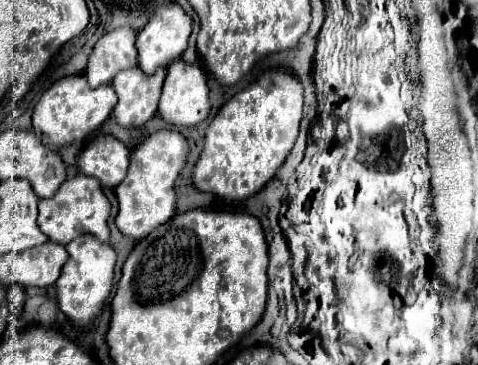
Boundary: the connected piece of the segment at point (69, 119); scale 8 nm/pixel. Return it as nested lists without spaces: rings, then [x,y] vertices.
[[[84,75],[62,77],[48,91],[44,91],[40,101],[36,103],[32,113],[32,129],[42,139],[42,143],[46,143],[56,151],[64,145],[84,141],[90,133],[94,133],[110,117],[114,103],[116,103],[116,93],[110,85],[92,89],[86,83]]]

